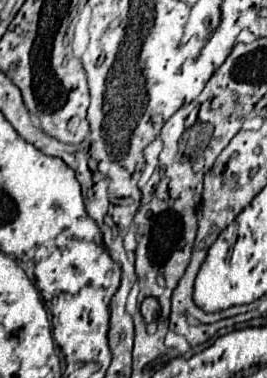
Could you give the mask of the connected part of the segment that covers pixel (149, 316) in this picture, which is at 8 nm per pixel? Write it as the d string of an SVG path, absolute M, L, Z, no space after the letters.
M145 298L145 302L141 304L141 314L143 314L143 320L147 324L157 322L157 318L159 318L159 302L155 302L155 298Z

